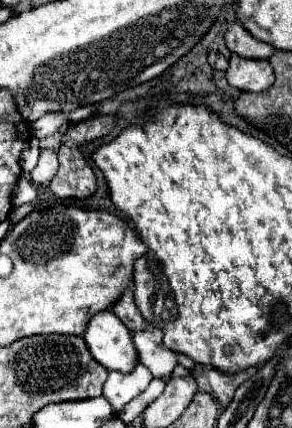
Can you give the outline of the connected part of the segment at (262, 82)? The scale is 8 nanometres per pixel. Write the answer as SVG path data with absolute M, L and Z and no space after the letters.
M232 53L226 79L240 91L266 91L274 85L276 75L266 59L242 59Z

